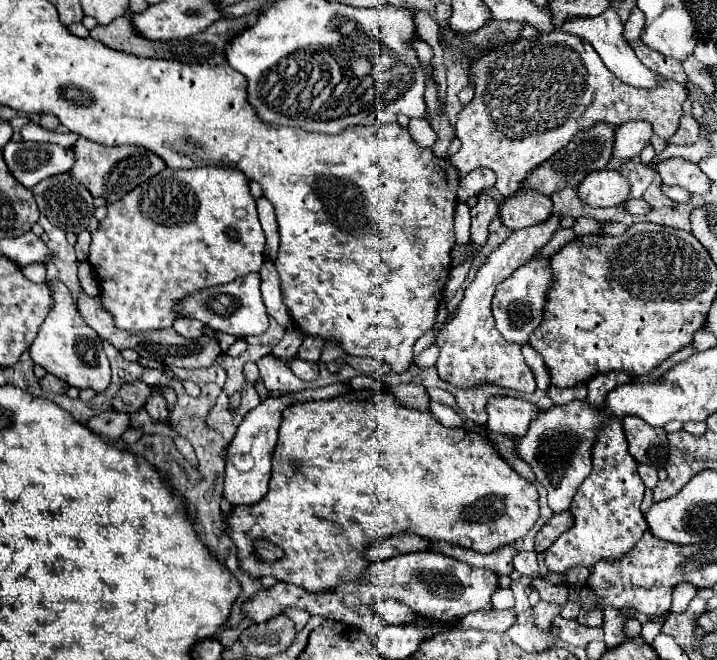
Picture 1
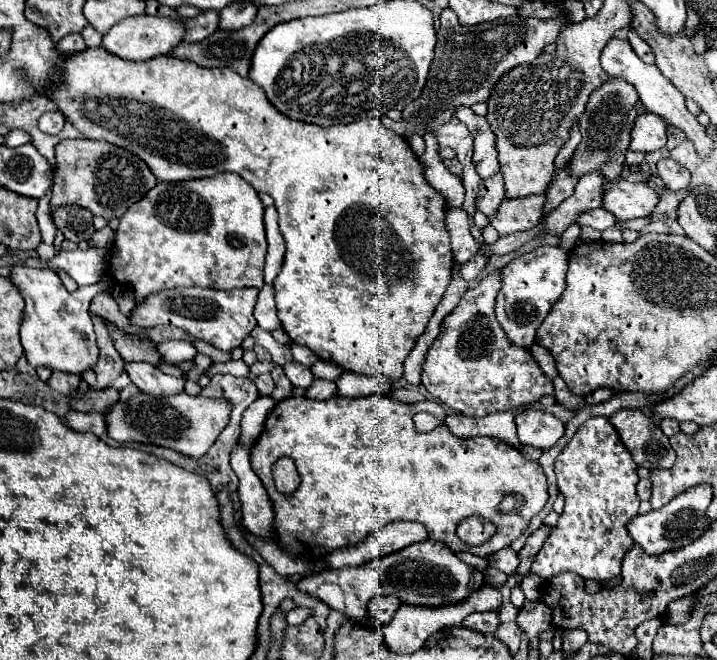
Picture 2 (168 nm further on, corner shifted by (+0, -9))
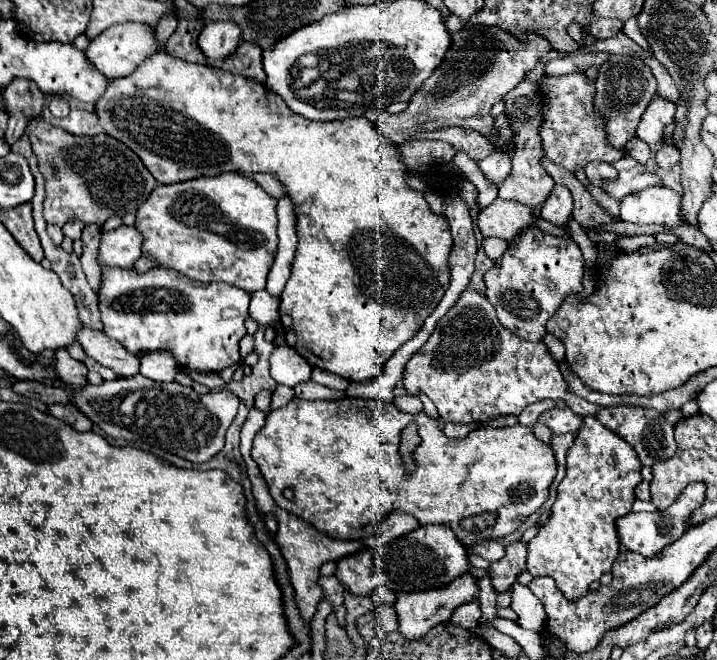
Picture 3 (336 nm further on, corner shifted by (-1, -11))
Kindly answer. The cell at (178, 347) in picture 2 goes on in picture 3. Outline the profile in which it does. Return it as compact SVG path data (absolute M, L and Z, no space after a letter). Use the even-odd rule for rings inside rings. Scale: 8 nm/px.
M151 352L141 356L139 372L155 382L173 382L179 368L173 364L173 356L165 356L165 352Z

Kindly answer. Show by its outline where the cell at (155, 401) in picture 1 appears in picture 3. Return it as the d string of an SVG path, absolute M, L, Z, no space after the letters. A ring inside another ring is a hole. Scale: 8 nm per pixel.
M81 324L81 330L77 332L77 342L83 346L87 356L91 356L101 366L111 368L119 376L137 374L139 358L129 356L129 352L125 352L125 348L117 344L117 340L111 340L101 330L93 330L87 324Z

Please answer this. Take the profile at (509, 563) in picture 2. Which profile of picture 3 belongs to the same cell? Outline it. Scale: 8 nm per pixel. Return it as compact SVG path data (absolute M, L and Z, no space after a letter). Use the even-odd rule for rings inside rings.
M483 540L483 542L467 546L467 552L477 554L477 556L489 560L489 562L495 562L495 560L501 560L501 556L505 554L505 548L497 540Z

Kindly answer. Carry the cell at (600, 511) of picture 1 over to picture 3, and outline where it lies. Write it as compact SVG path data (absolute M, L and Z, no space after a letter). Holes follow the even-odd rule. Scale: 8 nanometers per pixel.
M587 416L581 432L575 436L575 444L567 452L567 474L559 484L557 500L551 508L549 520L541 526L535 538L527 544L527 570L531 576L549 576L567 600L579 600L589 592L591 582L599 580L611 570L613 560L619 556L619 538L615 520L631 512L635 502L635 486L641 484L641 460L635 450L613 430L605 428L597 418Z

